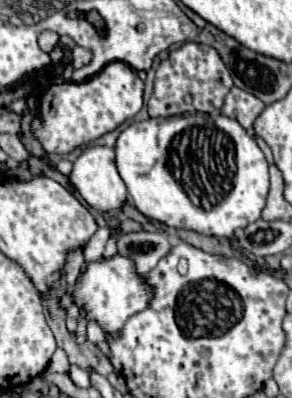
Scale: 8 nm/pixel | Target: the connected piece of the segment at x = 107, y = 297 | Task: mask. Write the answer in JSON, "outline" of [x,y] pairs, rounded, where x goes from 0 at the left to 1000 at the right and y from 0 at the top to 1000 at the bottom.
{"outline":[[[390,638],[384,648],[336,648],[322,658],[301,658],[295,678],[267,688],[253,734],[226,734],[205,754],[205,769],[212,779],[233,779],[247,764],[260,764],[267,779],[295,784],[301,809],[342,814],[363,844],[404,849],[418,839],[432,804],[466,784],[500,779],[521,749],[527,749],[527,724],[507,714],[507,704],[486,688],[466,683],[459,658],[438,643]]]}

